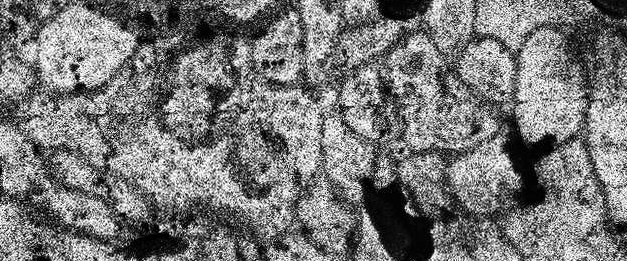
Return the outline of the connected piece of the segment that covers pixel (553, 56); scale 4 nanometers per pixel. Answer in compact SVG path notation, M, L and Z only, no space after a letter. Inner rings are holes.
M548 25L531 31L515 50L515 95L511 102L513 125L529 145L552 147L580 138L585 128L589 82L587 69L577 62L569 41L560 28Z

